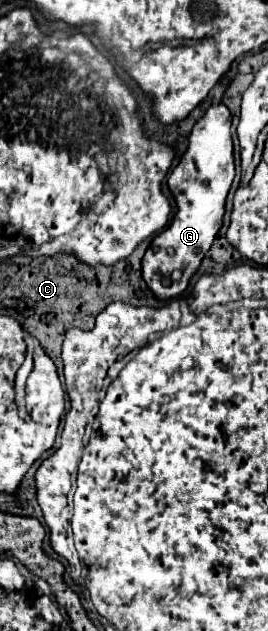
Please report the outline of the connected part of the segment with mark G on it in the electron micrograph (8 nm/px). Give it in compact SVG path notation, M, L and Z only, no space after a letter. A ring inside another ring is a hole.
M211 106L193 126L189 144L179 164L171 170L167 186L175 198L175 214L171 224L159 232L151 250L147 250L142 261L142 276L156 296L179 296L186 290L189 278L199 268L207 250L211 248L223 220L225 198L235 178L233 144L231 144L231 114L227 106ZM155 248L159 250L155 250ZM166 277L169 282L163 282Z

